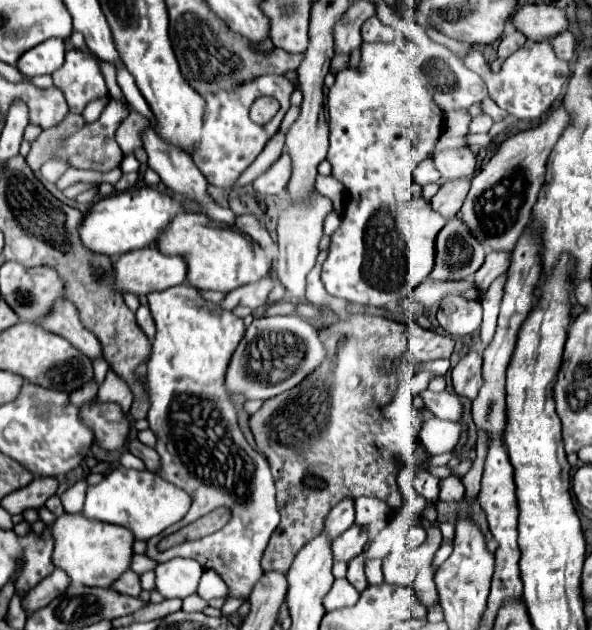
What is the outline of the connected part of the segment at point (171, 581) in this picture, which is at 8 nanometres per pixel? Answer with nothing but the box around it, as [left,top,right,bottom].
[156,558,204,598]

